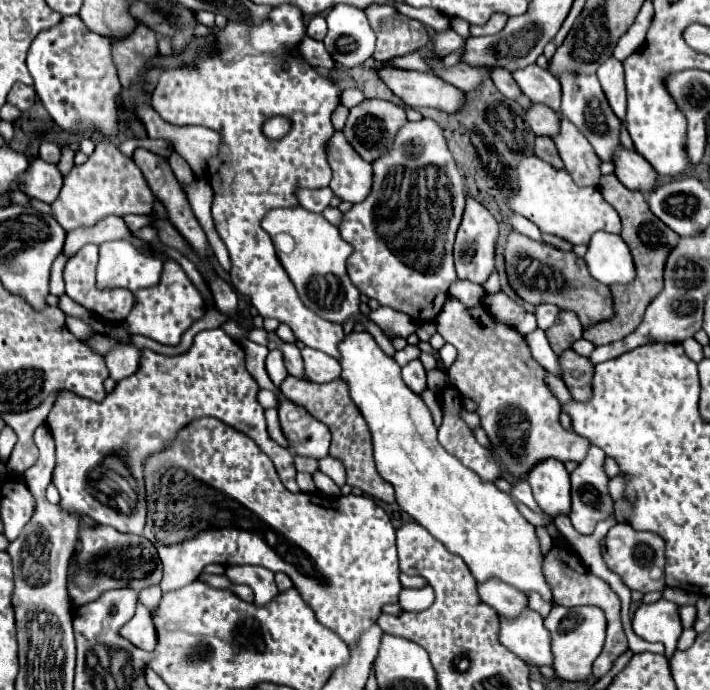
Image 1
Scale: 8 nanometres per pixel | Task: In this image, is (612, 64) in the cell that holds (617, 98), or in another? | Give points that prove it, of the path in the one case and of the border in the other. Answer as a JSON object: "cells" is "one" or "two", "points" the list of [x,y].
{"cells":"one","points":[[615,79]]}

